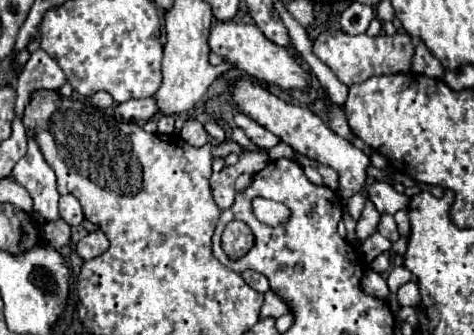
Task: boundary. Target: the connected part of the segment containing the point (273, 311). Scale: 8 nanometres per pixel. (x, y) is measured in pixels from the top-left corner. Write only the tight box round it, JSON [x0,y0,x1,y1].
[261,291,289,319]

